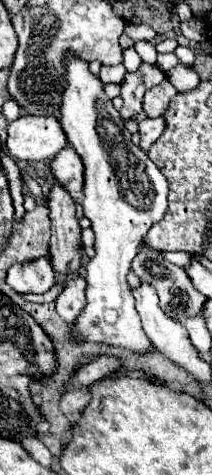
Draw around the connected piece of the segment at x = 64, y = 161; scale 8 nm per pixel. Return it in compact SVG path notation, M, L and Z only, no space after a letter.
M70 145L48 163L48 177L60 183L66 191L82 191L82 159Z

